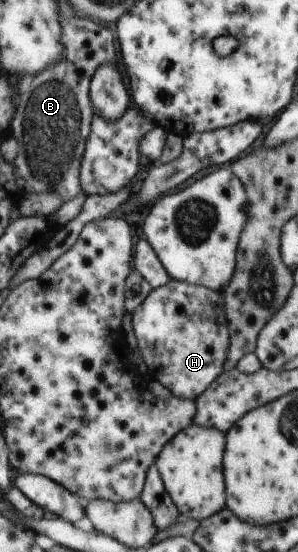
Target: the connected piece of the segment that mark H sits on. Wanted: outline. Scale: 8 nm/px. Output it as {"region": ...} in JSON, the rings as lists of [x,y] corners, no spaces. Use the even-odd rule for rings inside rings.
{"region":[[[170,279],[167,285],[152,289],[151,293],[147,296],[147,299],[145,299],[145,301],[143,301],[143,303],[132,312],[131,316],[133,331],[135,337],[137,337],[138,349],[147,366],[147,376],[152,379],[155,377],[155,380],[159,381],[161,385],[164,385],[169,391],[171,391],[173,397],[196,400],[199,395],[205,393],[205,391],[209,389],[209,387],[226,371],[226,361],[230,349],[230,327],[229,320],[226,318],[225,297],[220,292],[213,291],[208,287]]]}

